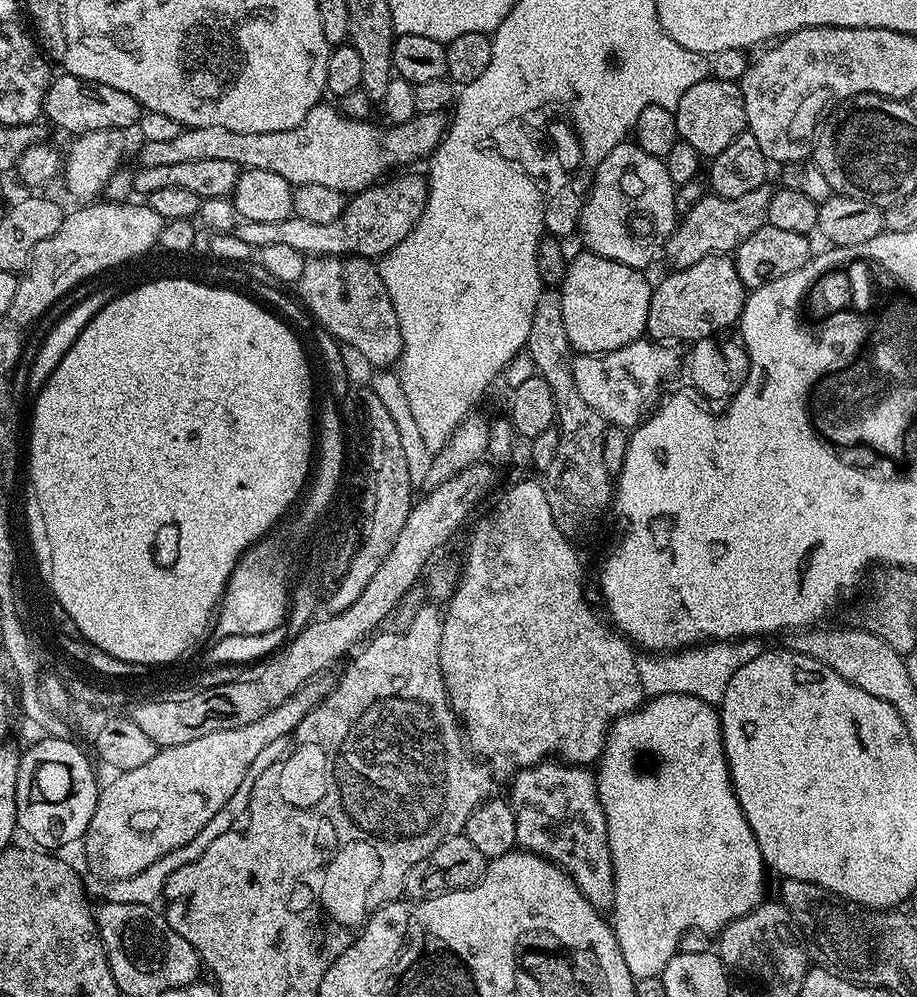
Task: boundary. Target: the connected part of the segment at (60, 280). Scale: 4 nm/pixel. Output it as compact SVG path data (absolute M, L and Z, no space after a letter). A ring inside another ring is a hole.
M88 202L85 208L80 208L77 212L69 211L65 215L62 226L50 234L30 254L27 266L24 267L22 275L17 279L14 290L14 302L10 302L10 310L7 319L13 325L32 324L59 296L64 296L75 284L80 284L83 280L88 280L91 276L96 276L99 272L108 272L111 268L116 268L119 264L124 264L127 260L136 260L139 256L144 256L153 247L160 243L160 232L164 229L166 221L161 216L154 214L146 202L132 204L133 202Z

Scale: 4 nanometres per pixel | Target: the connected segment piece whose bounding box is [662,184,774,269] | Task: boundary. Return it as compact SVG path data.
M765 184L750 190L750 194L742 194L739 198L722 198L715 194L706 194L701 200L694 202L694 206L690 206L688 212L679 217L675 230L670 234L670 238L664 242L663 259L668 259L672 263L671 267L677 269L694 266L694 262L702 262L702 258L707 256L723 256L735 253L736 247L742 242L746 242L746 238L750 238L750 234L754 234L754 230L760 229L762 225L767 223L773 191L771 185Z

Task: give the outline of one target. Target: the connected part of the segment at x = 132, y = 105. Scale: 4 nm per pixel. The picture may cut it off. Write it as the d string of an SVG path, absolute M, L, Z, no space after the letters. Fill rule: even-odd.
M60 74L48 85L44 95L43 115L48 116L47 123L53 128L61 128L64 132L73 132L73 137L79 138L87 132L98 130L110 130L119 128L121 130L135 129L140 122L142 109L130 94L122 94L122 90L114 90L114 86L102 86L102 82L83 80L77 76Z

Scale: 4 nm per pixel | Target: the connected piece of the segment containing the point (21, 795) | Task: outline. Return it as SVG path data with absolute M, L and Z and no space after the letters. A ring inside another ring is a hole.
M40 738L33 748L24 748L20 757L18 770L18 790L16 791L16 827L21 833L29 836L31 843L40 850L60 850L67 844L83 841L84 831L90 826L90 818L94 818L96 799L100 797L101 785L96 784L96 772L88 761L88 756L72 744L71 739L53 740Z

